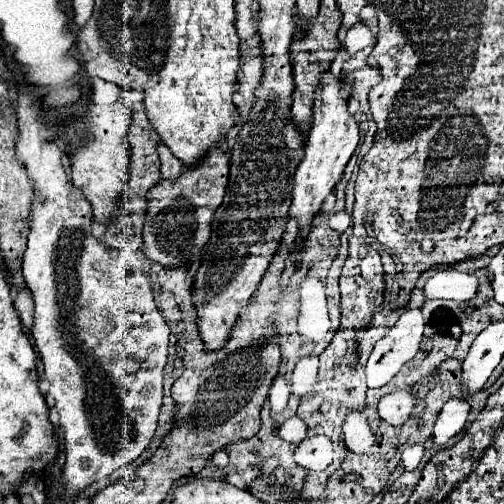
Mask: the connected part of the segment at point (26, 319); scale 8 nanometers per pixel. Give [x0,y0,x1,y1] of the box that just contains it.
[15,291,33,331]

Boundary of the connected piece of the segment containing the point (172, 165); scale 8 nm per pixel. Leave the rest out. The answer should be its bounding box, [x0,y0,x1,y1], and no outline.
[157,143,181,179]

